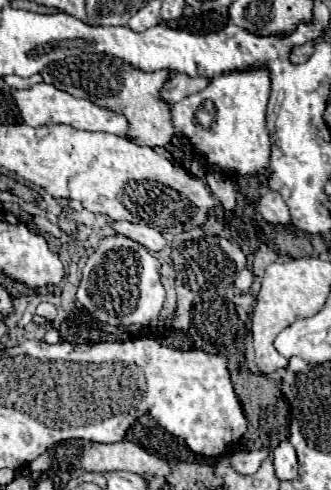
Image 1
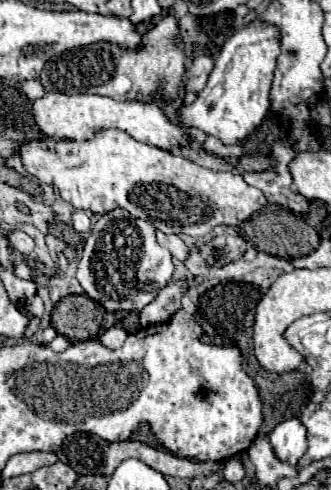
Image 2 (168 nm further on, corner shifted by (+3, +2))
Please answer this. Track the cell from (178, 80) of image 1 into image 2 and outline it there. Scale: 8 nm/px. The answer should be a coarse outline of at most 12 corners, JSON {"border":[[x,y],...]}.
{"border":[[196,56],[186,90],[198,94],[214,68],[212,56]]}

